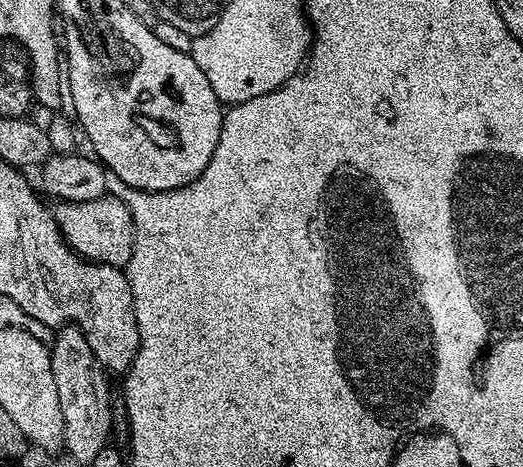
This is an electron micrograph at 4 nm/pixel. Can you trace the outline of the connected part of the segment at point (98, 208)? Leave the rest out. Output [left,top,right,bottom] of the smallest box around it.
[52,194,135,269]

